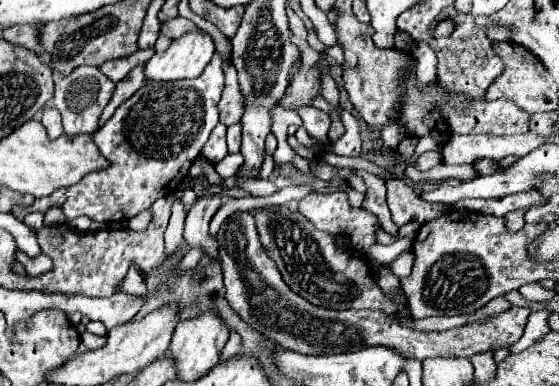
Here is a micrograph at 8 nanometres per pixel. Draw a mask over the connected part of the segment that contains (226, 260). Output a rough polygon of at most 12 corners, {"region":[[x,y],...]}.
{"region":[[255,217],[219,229],[229,305],[303,355],[385,345],[471,357],[515,343],[529,307],[449,331],[383,311],[333,311],[293,293]]}

